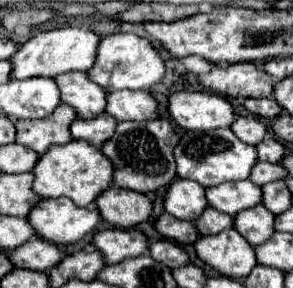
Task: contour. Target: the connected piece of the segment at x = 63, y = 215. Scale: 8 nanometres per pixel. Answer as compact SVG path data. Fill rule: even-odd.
M70 198L42 200L28 216L38 236L54 244L74 244L92 232L102 216L96 208L80 208Z

